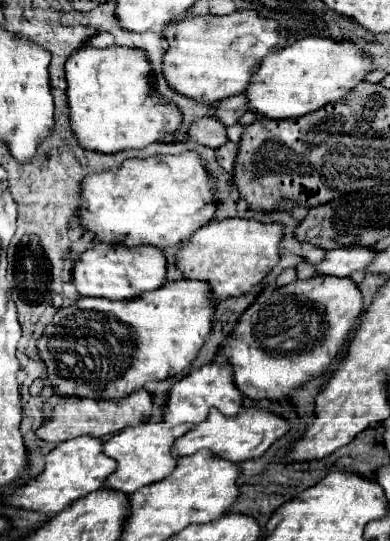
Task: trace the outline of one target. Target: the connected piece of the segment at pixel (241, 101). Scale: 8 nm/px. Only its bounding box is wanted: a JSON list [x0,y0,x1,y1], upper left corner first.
[215,94,247,126]

